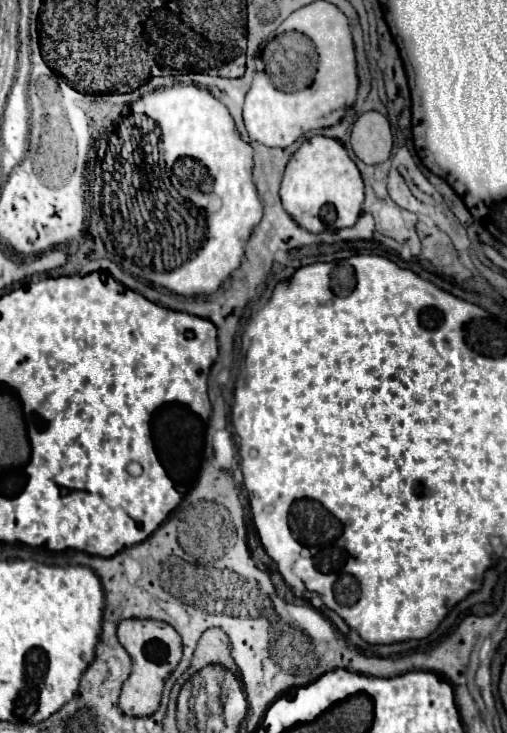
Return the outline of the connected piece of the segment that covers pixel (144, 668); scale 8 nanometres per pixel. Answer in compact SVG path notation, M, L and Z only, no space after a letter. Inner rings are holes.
M131 618L131 620L123 620L119 624L117 638L133 660L131 676L127 678L127 682L123 684L123 690L121 690L119 708L127 716L149 716L159 708L165 678L175 670L175 666L181 660L181 636L167 622Z

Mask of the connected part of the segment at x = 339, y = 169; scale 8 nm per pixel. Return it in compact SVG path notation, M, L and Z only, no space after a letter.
M313 136L307 140L289 160L283 182L281 182L281 202L289 216L309 232L341 230L357 222L363 206L363 178L359 168L349 158L345 146L327 136Z

